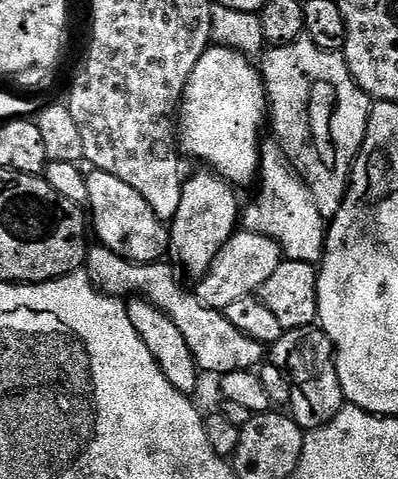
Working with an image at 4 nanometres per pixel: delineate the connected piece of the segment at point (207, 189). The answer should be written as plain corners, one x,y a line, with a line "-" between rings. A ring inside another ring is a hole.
206,170
209,172
200,172
196,175
194,175
191,179
190,177
183,183
182,186
182,192
181,192
181,200
180,200
180,206
177,209
176,216
174,217
173,221
169,225
169,231
170,231
170,248
169,253
171,255
175,254
176,257
178,257
177,265
181,267
183,266
184,269
187,270
188,273
191,274
192,278
194,280
202,278
206,273
208,272
208,268
212,263
214,263
214,258
216,256
220,256
220,252
222,251
222,248
224,244
228,242
228,240
231,238
231,236
237,231
239,220
241,219
242,215
242,204
239,204
238,202
238,196
236,193
237,189
235,188
233,183
230,183
224,178
220,178
216,173
210,170

